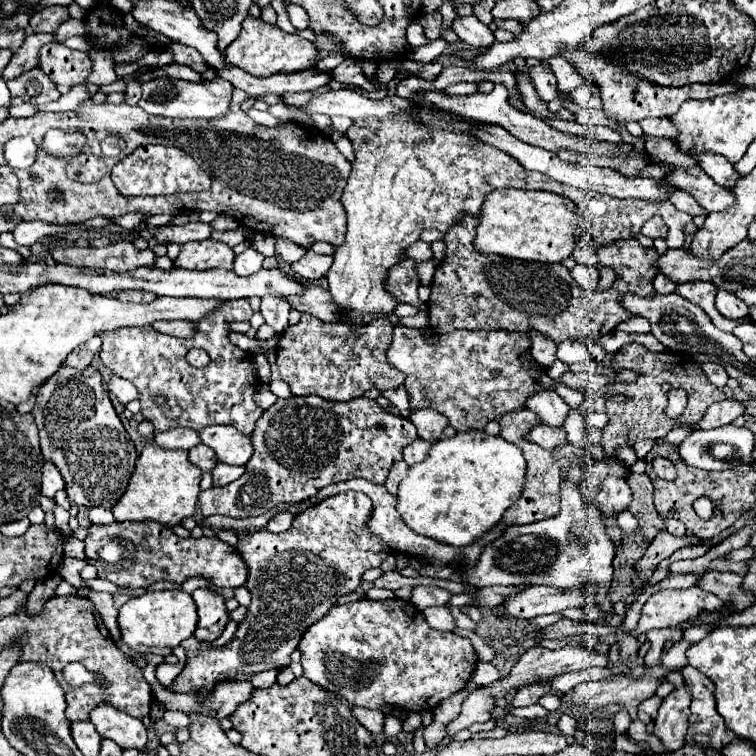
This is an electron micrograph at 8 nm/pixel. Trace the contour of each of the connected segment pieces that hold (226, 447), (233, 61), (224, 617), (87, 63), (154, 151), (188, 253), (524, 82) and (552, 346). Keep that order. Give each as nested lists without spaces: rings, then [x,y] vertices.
[[[212,425],[200,431],[202,443],[212,447],[222,463],[246,465],[254,453],[252,441],[248,435],[240,433],[230,425]]]
[[[246,17],[240,37],[228,45],[226,61],[234,67],[244,69],[254,77],[270,77],[274,73],[296,73],[304,69],[312,69],[318,63],[318,49],[314,43],[302,39],[300,35],[288,35],[280,31],[276,25],[268,25],[262,19]]]
[[[196,589],[192,593],[192,599],[198,611],[198,627],[194,631],[194,637],[202,643],[212,643],[222,635],[228,623],[228,611],[224,599],[212,593],[210,589]]]
[[[62,43],[44,45],[40,49],[40,69],[60,85],[78,85],[92,73],[92,59],[88,53],[68,49]]]
[[[144,145],[112,167],[112,181],[124,197],[136,195],[172,195],[179,192],[200,192],[210,189],[210,177],[182,149],[164,145]]]
[[[204,239],[204,241],[184,243],[182,253],[174,263],[180,269],[200,269],[200,271],[208,271],[208,269],[216,269],[216,267],[232,269],[234,257],[236,255],[228,245],[224,245],[220,241]]]
[[[514,59],[514,65],[516,65],[516,87],[518,87],[518,93],[520,93],[520,99],[524,103],[524,113],[530,113],[538,119],[558,119],[556,113],[550,113],[548,111],[548,105],[538,97],[534,85],[532,85],[532,79],[528,77],[528,65],[524,59]]]
[[[528,329],[526,335],[530,337],[530,343],[532,343],[530,351],[532,351],[534,359],[538,359],[540,365],[550,367],[556,361],[556,343],[536,329]]]

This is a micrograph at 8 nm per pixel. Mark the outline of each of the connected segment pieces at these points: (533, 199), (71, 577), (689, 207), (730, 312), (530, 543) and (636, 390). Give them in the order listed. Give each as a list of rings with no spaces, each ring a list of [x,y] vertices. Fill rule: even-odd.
[[[496,189],[486,197],[480,209],[474,247],[478,253],[502,255],[520,261],[560,263],[572,255],[582,219],[566,197],[548,191]]]
[[[64,557],[62,565],[60,565],[60,575],[62,575],[68,583],[72,583],[74,587],[84,587],[84,581],[82,581],[82,577],[80,577],[80,571],[82,571],[84,565],[86,565],[84,561],[76,561],[76,559]]]
[[[672,191],[668,199],[670,199],[670,203],[672,203],[676,209],[680,209],[680,211],[684,211],[684,213],[690,213],[692,217],[704,215],[704,209],[700,209],[700,207],[692,201],[692,195],[688,195],[688,193],[684,193],[684,191]]]
[[[718,291],[718,295],[716,295],[716,309],[726,319],[742,319],[742,317],[748,315],[748,305],[744,301],[740,301],[730,291]]]
[[[564,477],[560,493],[562,509],[556,517],[530,525],[506,527],[498,539],[484,545],[474,567],[466,567],[460,573],[462,583],[478,589],[490,585],[552,585],[568,589],[568,585],[580,585],[586,581],[610,585],[614,573],[614,543],[606,535],[604,525],[596,521],[596,513],[592,513],[592,509],[584,509],[584,501],[580,501],[580,485],[570,483]],[[574,529],[584,533],[580,541],[572,541],[572,537],[568,537]]]
[[[628,345],[620,353],[614,355],[612,367],[614,367],[614,371],[620,371],[620,369],[638,371],[640,377],[638,377],[638,381],[628,383],[628,385],[624,385],[624,383],[610,385],[608,393],[604,395],[606,413],[610,417],[610,423],[602,429],[602,447],[610,455],[614,455],[616,445],[632,445],[638,439],[663,438],[676,424],[696,425],[704,417],[708,405],[726,399],[724,391],[718,389],[716,385],[712,385],[700,367],[692,365],[688,357],[678,355],[678,353],[650,353],[642,345]],[[662,383],[672,383],[672,387],[684,389],[688,393],[688,407],[686,407],[684,415],[679,418],[669,418],[664,412],[667,403],[666,394],[662,391]],[[612,395],[626,395],[630,401],[626,401],[622,405],[614,405],[610,401]]]

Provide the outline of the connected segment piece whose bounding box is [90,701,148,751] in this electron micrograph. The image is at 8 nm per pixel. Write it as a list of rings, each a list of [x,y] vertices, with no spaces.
[[[108,701],[96,705],[90,713],[90,721],[104,739],[116,741],[122,749],[142,751],[146,745],[146,727],[140,719],[112,707]]]

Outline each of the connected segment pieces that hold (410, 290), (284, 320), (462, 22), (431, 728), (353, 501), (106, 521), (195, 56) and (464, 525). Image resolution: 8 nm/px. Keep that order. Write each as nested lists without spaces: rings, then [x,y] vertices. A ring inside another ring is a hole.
[[[400,261],[394,267],[388,269],[384,287],[386,291],[398,301],[398,303],[410,303],[414,307],[418,307],[420,311],[426,311],[426,303],[418,299],[418,277],[416,277],[416,267],[418,261]]]
[[[262,297],[260,313],[264,315],[266,323],[280,335],[288,327],[288,315],[292,311],[292,305],[284,297]]]
[[[474,15],[456,17],[452,29],[464,43],[468,43],[468,45],[472,45],[476,49],[494,45],[494,33],[484,23],[480,23],[478,17],[474,17]]]
[[[432,721],[428,727],[424,727],[426,747],[430,747],[430,749],[438,747],[444,737],[446,737],[446,725],[442,725],[442,723],[438,723],[438,721]]]
[[[346,491],[346,493],[338,493],[334,497],[328,497],[316,505],[312,505],[304,513],[296,515],[292,521],[292,527],[284,533],[270,533],[268,529],[254,531],[254,533],[246,533],[246,531],[236,533],[238,535],[236,551],[240,553],[242,561],[248,567],[246,587],[252,593],[252,601],[248,605],[246,617],[238,623],[238,631],[228,645],[224,645],[220,649],[212,649],[212,651],[190,651],[188,653],[188,655],[192,655],[188,661],[188,667],[186,667],[190,685],[194,689],[208,691],[216,683],[234,679],[236,675],[240,675],[240,679],[246,679],[264,669],[280,671],[280,669],[288,667],[292,663],[290,655],[298,647],[306,629],[310,625],[314,625],[318,619],[322,619],[334,607],[336,599],[352,593],[360,585],[362,573],[366,569],[378,567],[388,555],[392,555],[390,547],[384,541],[380,541],[380,537],[376,537],[368,531],[370,515],[372,515],[372,501],[364,493]]]
[[[92,507],[90,513],[88,513],[88,517],[90,517],[90,523],[96,523],[96,525],[110,525],[110,523],[116,523],[112,511],[100,509],[100,507]]]
[[[170,43],[168,49],[174,53],[174,59],[176,59],[178,63],[188,65],[188,67],[192,67],[192,69],[198,71],[198,73],[204,73],[204,71],[207,70],[207,64],[196,49],[184,47],[184,45],[180,45],[180,43]]]
[[[484,431],[472,433],[456,433],[452,439],[440,439],[432,445],[428,457],[422,463],[416,463],[408,469],[406,479],[398,487],[398,513],[404,523],[424,537],[430,537],[438,543],[446,543],[452,547],[466,547],[472,541],[480,539],[482,533],[500,523],[504,511],[520,497],[520,489],[524,485],[524,469],[526,461],[516,449],[516,445],[504,441],[500,435],[492,437]]]

